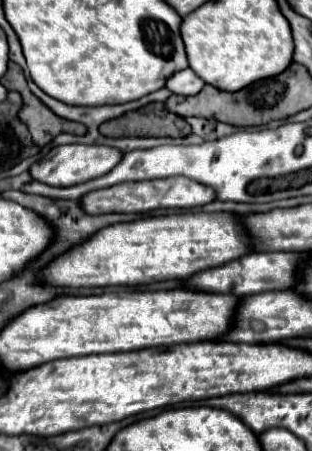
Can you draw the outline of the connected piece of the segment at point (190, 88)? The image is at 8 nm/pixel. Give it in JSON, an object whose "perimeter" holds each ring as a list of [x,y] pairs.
{"perimeter":[[[184,68],[176,74],[172,74],[168,80],[166,80],[166,88],[174,94],[182,94],[182,96],[194,96],[198,94],[202,88],[204,88],[204,82],[190,70],[190,68]]]}

